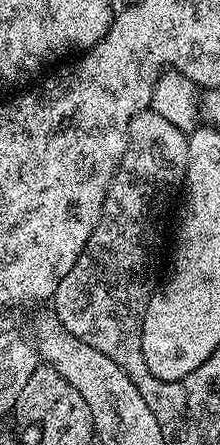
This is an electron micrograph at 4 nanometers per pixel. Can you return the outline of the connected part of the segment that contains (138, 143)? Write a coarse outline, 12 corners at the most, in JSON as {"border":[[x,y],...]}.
{"border":[[132,118],[102,217],[53,315],[120,360],[149,302],[158,204],[186,179],[187,133]]}

